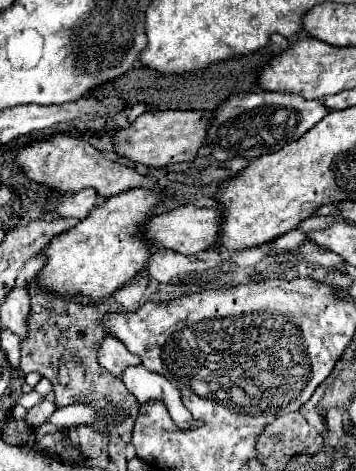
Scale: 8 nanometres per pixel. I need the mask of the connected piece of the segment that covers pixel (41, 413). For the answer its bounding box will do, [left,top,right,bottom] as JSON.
[24,398,56,430]

